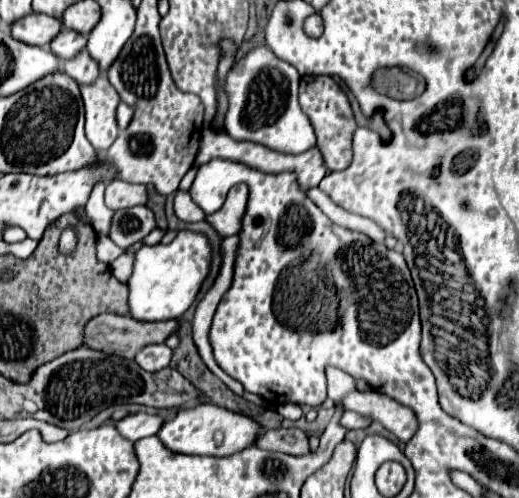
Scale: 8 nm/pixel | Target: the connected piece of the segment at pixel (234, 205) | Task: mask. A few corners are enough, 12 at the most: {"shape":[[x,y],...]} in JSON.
{"shape":[[247,184],[231,188],[221,210],[207,214],[221,238],[237,234],[249,196]]}

